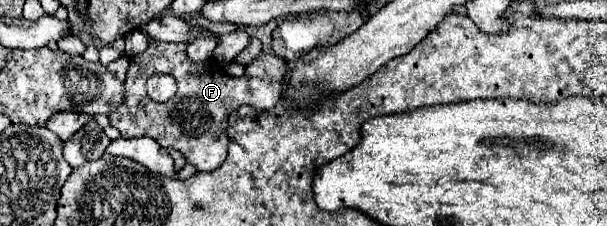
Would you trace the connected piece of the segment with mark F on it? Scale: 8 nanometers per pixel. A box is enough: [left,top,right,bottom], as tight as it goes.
[108,41,286,171]

